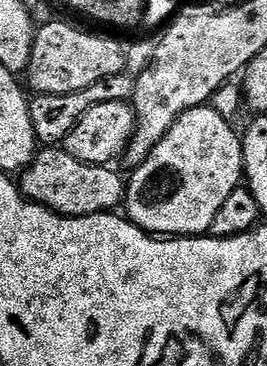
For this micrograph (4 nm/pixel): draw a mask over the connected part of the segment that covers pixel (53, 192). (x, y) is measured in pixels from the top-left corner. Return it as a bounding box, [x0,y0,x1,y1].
[18,147,125,217]

